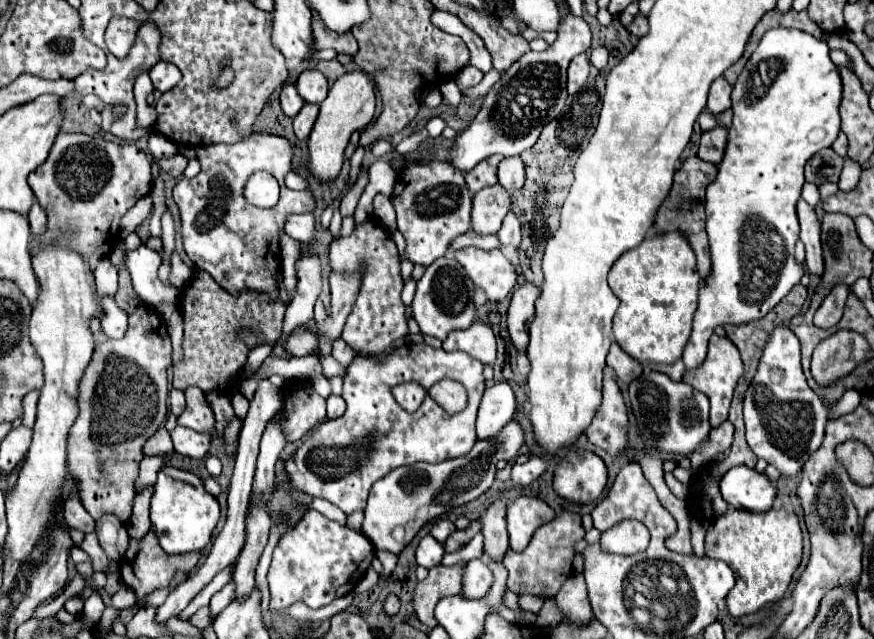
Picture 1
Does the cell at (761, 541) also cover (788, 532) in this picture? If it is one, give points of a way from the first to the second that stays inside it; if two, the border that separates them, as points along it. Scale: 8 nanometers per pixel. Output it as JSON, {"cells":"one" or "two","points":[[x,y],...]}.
{"cells":"one","points":[[783,534]]}

